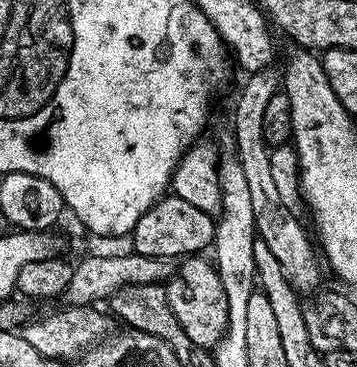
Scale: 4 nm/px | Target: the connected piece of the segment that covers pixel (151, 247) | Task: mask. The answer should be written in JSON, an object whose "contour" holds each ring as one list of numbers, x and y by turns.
{"contour":[[175,196,159,198,138,220,130,235,131,249,142,256,180,260,185,256,196,256,213,245,216,237,216,222,213,215,194,208,186,200]]}

